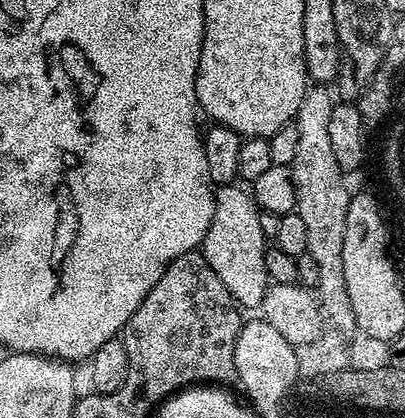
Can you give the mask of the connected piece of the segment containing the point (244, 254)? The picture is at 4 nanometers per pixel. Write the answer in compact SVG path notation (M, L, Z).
M221 185L216 188L217 200L215 201L215 213L211 217L211 229L207 229L207 237L201 242L199 250L204 255L207 265L211 265L211 269L215 269L215 277L219 277L219 281L223 281L223 285L227 285L227 289L236 301L238 308L253 307L253 309L257 309L260 308L263 297L271 286L271 280L267 273L267 261L265 260L267 250L265 227L261 224L262 212L253 202L252 194L246 188L244 191L243 188L237 186Z

